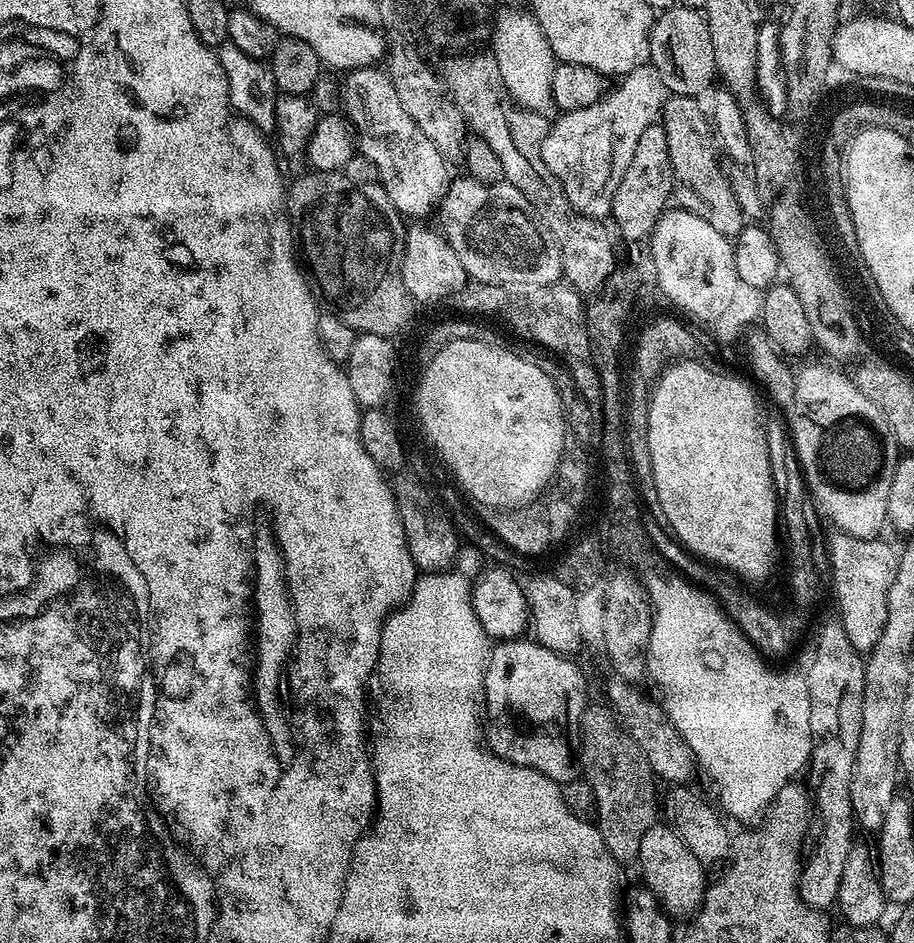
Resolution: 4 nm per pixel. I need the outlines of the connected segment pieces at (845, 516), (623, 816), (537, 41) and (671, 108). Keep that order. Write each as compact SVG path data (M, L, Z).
M807 416L801 418L797 417L797 424L790 426L790 433L792 433L791 443L796 449L798 458L800 459L800 466L804 470L804 478L806 481L806 488L814 497L815 503L821 509L828 511L828 516L832 520L837 520L839 531L848 532L851 536L857 536L863 540L870 540L881 535L880 527L885 526L888 520L887 498L890 495L890 484L888 478L884 478L874 490L866 492L866 494L856 494L854 498L842 498L840 494L836 494L836 498L830 500L830 492L826 494L828 498L824 498L824 490L822 490L822 478L816 472L816 446L818 446L818 434L820 428L816 428L812 424L812 420L807 420Z
M589 703L584 709L580 719L578 764L583 779L588 780L594 790L598 835L604 839L606 850L610 850L612 859L617 862L635 861L646 830L658 820L658 780L650 762L646 762L646 754L642 754L638 742L630 738L607 703Z
M504 10L500 17L495 17L490 52L496 57L498 70L502 70L502 82L506 82L506 90L510 90L517 103L532 112L548 114L554 108L552 75L558 61L553 56L550 42L546 34L542 34L535 16L523 12L525 11Z
M669 95L660 110L659 123L666 130L672 172L680 172L680 176L684 176L684 180L688 180L688 184L692 184L692 188L704 196L704 203L708 200L732 200L732 192L728 192L728 184L724 184L728 174L725 165L720 165L717 137L706 114L702 114L702 109L698 107L695 96Z

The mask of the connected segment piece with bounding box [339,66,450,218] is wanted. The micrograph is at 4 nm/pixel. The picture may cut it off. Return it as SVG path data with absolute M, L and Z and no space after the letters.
M380 66L353 68L343 78L340 87L340 103L343 115L354 133L359 155L374 162L379 183L392 204L406 215L424 218L428 211L439 205L450 183L449 165L436 148L431 136L422 134L414 126L414 118L406 114L404 104L398 102L394 82Z

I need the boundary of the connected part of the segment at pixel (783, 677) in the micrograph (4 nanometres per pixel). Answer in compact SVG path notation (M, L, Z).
M656 579L654 598L656 608L652 612L652 629L648 635L646 668L648 664L648 676L660 691L659 703L664 705L670 722L690 746L695 767L699 771L701 768L716 783L719 807L729 817L748 820L769 807L768 776L780 786L796 778L800 771L801 775L809 763L807 679L801 673L799 676L796 672L779 672L771 668L768 665L771 663L744 637L716 596L689 579Z

